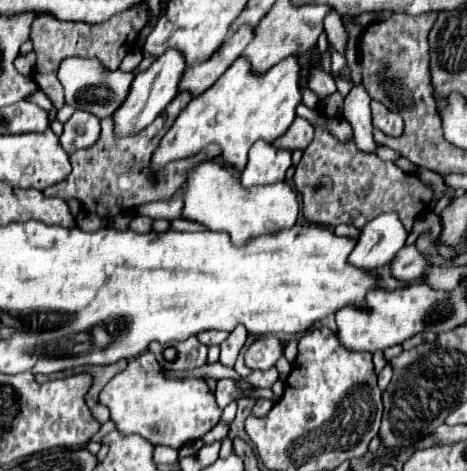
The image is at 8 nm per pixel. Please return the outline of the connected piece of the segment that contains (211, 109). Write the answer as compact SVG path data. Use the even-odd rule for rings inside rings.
M239 56L207 92L191 98L191 102L181 110L153 152L151 166L167 166L169 162L195 156L209 144L217 144L221 148L223 162L237 172L243 172L249 148L257 140L271 144L275 138L287 132L295 120L295 108L299 102L299 64L295 56L281 60L261 76L251 74L247 58Z

